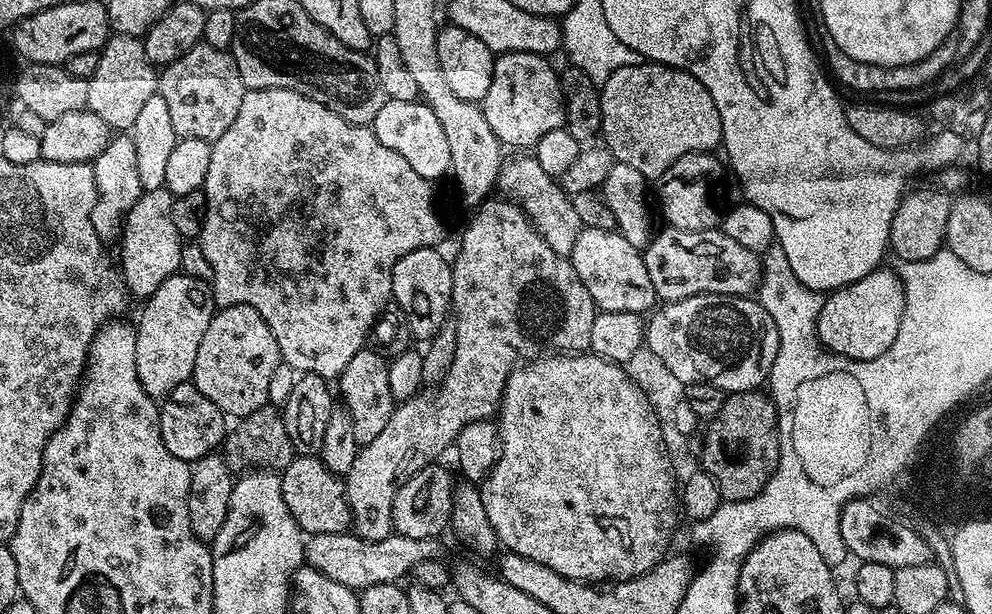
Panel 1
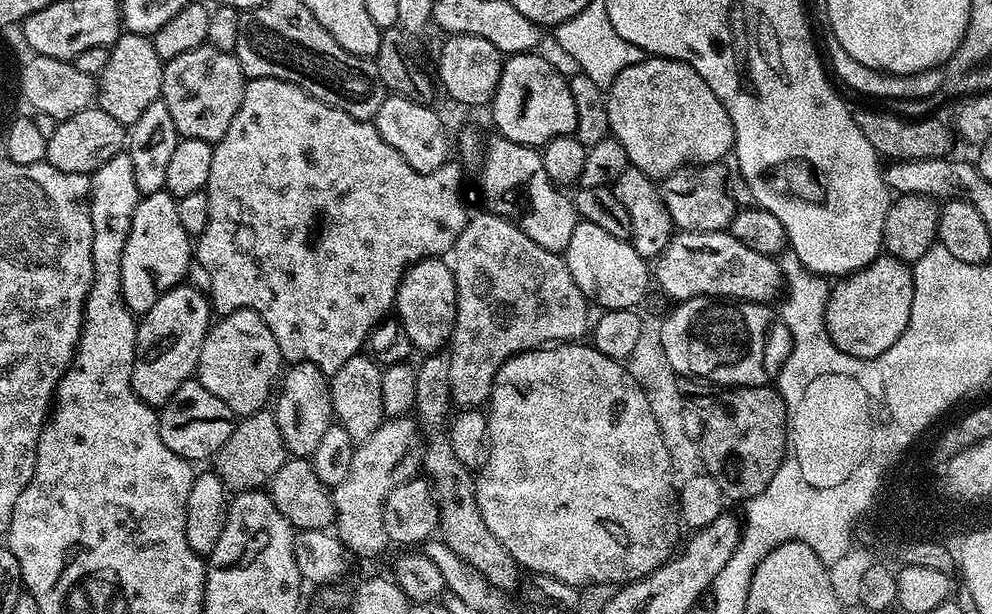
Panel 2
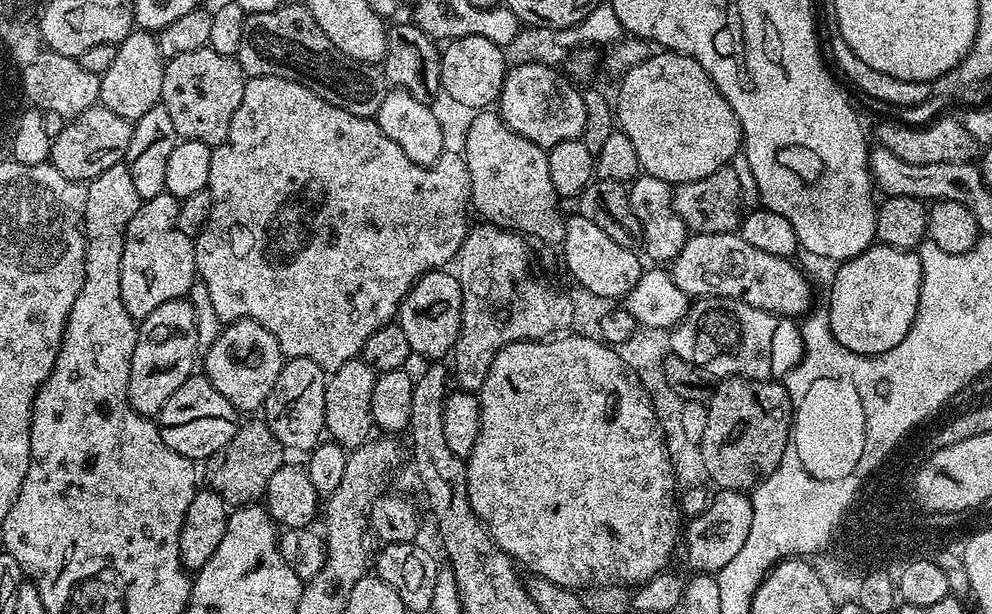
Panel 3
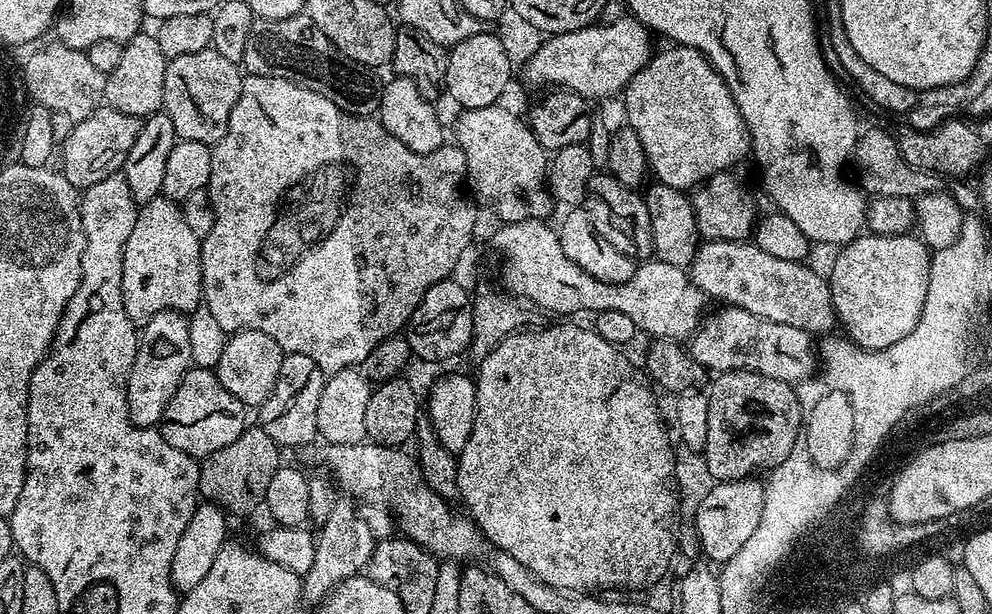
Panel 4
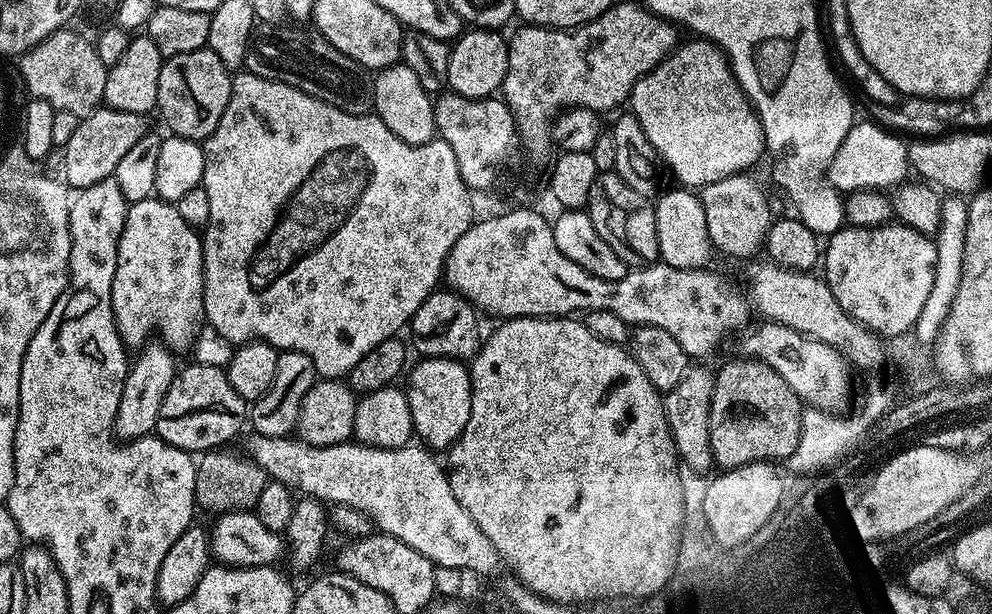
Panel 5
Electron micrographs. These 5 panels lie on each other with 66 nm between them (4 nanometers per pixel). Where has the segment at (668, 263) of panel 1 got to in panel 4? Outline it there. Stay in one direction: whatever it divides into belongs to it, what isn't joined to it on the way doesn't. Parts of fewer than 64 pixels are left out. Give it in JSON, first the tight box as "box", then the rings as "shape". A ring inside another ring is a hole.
{"box":[690,240,838,334],"shape":[[[710,240],[697,247],[690,275],[694,286],[698,286],[705,297],[712,299],[713,296],[720,300],[716,302],[750,310],[750,314],[758,314],[758,318],[766,318],[770,322],[782,322],[782,326],[798,326],[798,330],[809,334],[828,334],[838,324],[830,286],[821,273],[819,276],[808,266],[804,262],[773,258],[755,242]]]}

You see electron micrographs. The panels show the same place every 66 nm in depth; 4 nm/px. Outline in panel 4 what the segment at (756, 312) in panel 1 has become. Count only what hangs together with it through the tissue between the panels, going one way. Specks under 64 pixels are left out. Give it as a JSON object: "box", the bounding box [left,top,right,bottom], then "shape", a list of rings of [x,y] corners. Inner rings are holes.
{"box":[690,306,818,386],"shape":[[[731,306],[717,308],[720,308],[717,312],[709,311],[701,319],[699,328],[690,337],[691,354],[701,368],[713,368],[716,374],[734,370],[757,372],[793,386],[799,385],[799,380],[807,381],[817,371],[818,352],[813,337],[798,330],[798,326],[782,326],[782,322],[758,318],[758,314],[750,314],[750,310]]]}

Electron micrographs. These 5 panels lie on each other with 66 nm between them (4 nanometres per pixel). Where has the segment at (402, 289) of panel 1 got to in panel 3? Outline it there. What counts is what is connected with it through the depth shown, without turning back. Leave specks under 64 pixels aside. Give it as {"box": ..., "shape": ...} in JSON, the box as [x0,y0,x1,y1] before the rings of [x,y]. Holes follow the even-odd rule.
{"box":[398,271,463,362],"shape":[[[451,271],[428,272],[414,282],[414,286],[400,303],[398,323],[402,330],[406,330],[406,338],[417,357],[425,356],[425,361],[440,362],[455,349],[462,326],[463,301],[460,278]]]}

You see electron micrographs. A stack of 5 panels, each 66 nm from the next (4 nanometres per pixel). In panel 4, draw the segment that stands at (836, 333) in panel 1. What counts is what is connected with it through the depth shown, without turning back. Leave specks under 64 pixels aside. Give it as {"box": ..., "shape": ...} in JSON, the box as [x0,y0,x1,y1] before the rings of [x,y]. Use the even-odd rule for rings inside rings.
{"box":[826,234,932,350],"shape":[[[861,234],[849,244],[843,245],[837,252],[840,253],[833,258],[832,269],[826,272],[826,279],[830,286],[836,319],[839,327],[845,328],[843,331],[847,339],[860,350],[879,350],[894,346],[894,342],[902,342],[902,338],[906,338],[906,334],[910,334],[910,330],[918,326],[918,318],[926,302],[932,265],[932,252],[928,245],[916,234],[903,236]]]}

